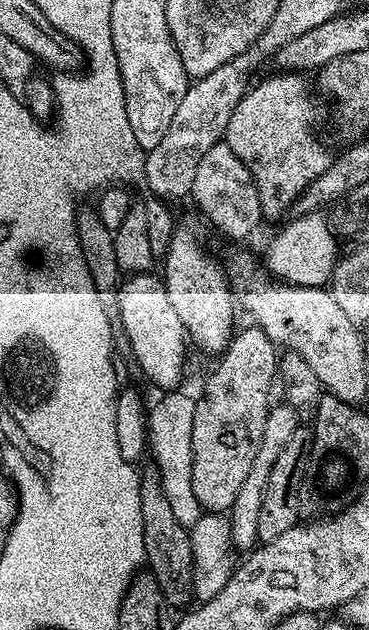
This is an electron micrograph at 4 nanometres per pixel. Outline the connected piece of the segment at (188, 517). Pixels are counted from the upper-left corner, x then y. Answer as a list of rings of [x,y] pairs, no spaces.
[[[169,390],[158,398],[147,412],[147,427],[149,429],[148,451],[153,452],[152,463],[159,470],[163,490],[166,492],[168,504],[171,505],[175,517],[185,527],[192,528],[203,515],[199,498],[195,498],[195,490],[191,486],[191,426],[195,426],[196,399],[182,390]]]

